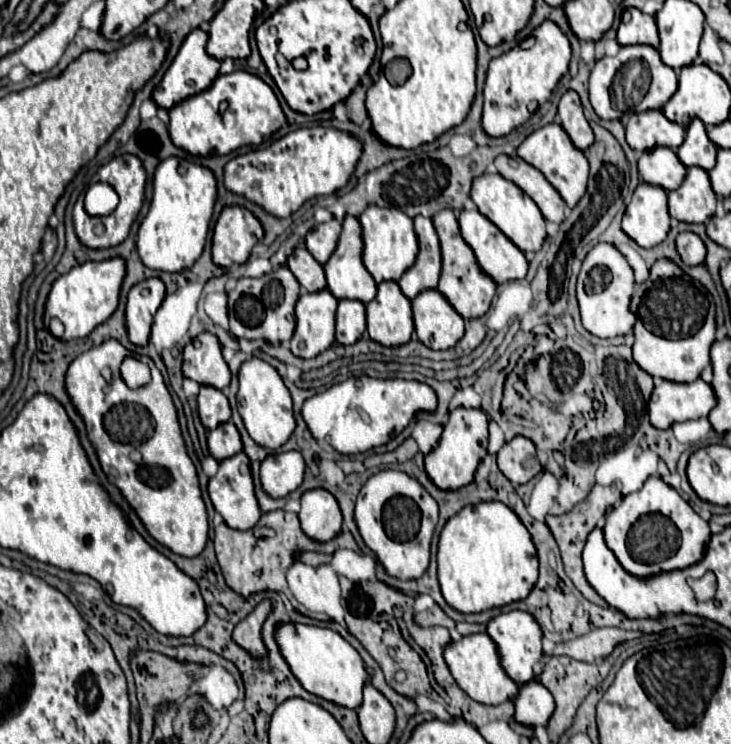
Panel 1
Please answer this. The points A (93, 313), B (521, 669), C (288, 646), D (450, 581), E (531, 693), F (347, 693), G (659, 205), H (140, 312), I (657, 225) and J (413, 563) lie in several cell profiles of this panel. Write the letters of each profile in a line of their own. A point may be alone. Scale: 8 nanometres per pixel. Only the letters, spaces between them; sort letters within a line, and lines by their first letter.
A
B
C F
D
E
G I
H
J

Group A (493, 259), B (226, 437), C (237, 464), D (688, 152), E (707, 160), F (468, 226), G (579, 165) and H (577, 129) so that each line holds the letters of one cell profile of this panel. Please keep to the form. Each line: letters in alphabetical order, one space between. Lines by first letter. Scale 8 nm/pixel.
A F
B
C
D E
G
H

